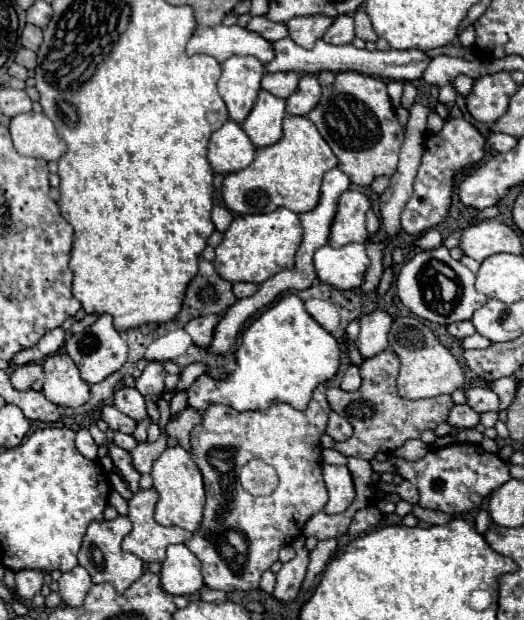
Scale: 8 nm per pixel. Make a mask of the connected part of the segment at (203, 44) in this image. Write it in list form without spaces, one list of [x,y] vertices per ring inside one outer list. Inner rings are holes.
[[[240,25],[198,27],[188,41],[186,53],[206,53],[220,63],[234,55],[252,55],[262,65],[266,65],[274,59],[274,43]]]

